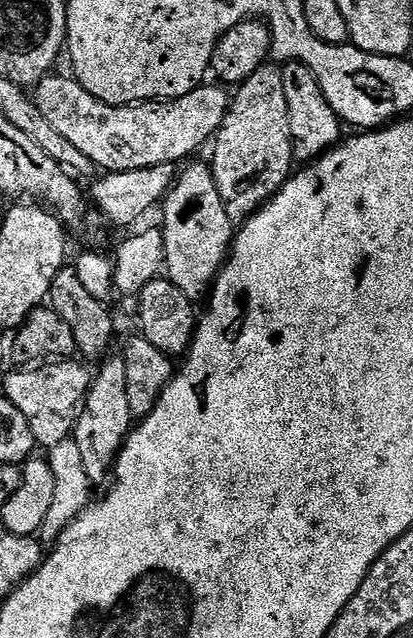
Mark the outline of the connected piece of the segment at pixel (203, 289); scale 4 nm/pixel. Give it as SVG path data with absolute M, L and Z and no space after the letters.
M187 162L177 172L174 186L162 200L160 230L166 259L165 278L176 285L184 296L198 301L201 295L202 298L209 296L227 261L236 234L236 224L228 217L228 209L224 209L211 164L194 162Z

